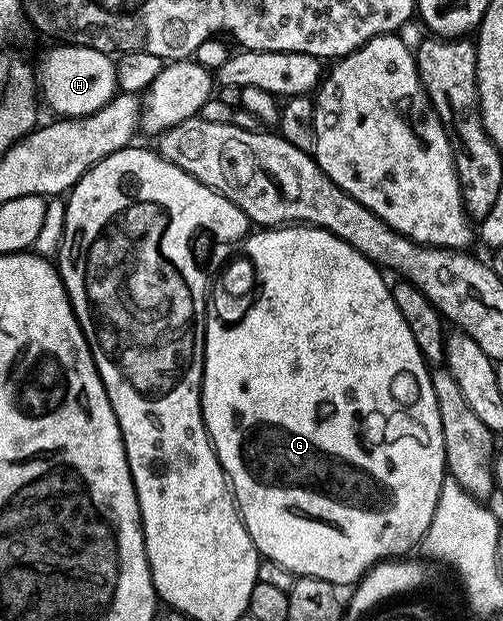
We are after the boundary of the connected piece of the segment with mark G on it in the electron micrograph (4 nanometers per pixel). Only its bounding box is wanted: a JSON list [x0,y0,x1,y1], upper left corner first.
[203,225,447,587]

